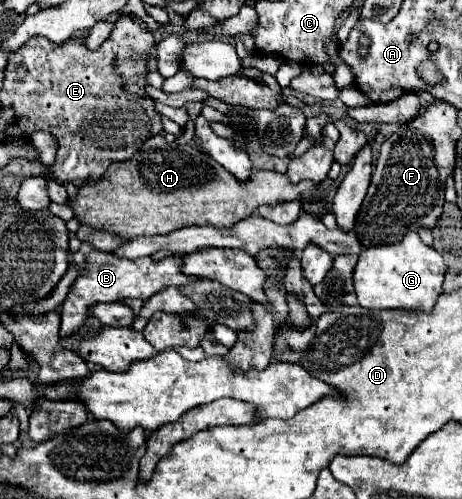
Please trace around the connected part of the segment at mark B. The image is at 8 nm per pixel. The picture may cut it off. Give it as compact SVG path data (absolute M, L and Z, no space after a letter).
M81 244L77 252L71 252L71 262L79 262L85 272L73 282L67 300L63 302L59 314L61 314L61 336L73 334L83 320L89 316L89 306L95 302L117 302L123 298L139 298L139 300L149 300L155 292L159 292L165 286L177 284L177 286L187 286L197 282L197 276L187 276L183 274L183 256L167 256L161 260L153 260L151 256L143 256L137 260L127 260L121 258L113 252L101 252L91 248L91 244Z

